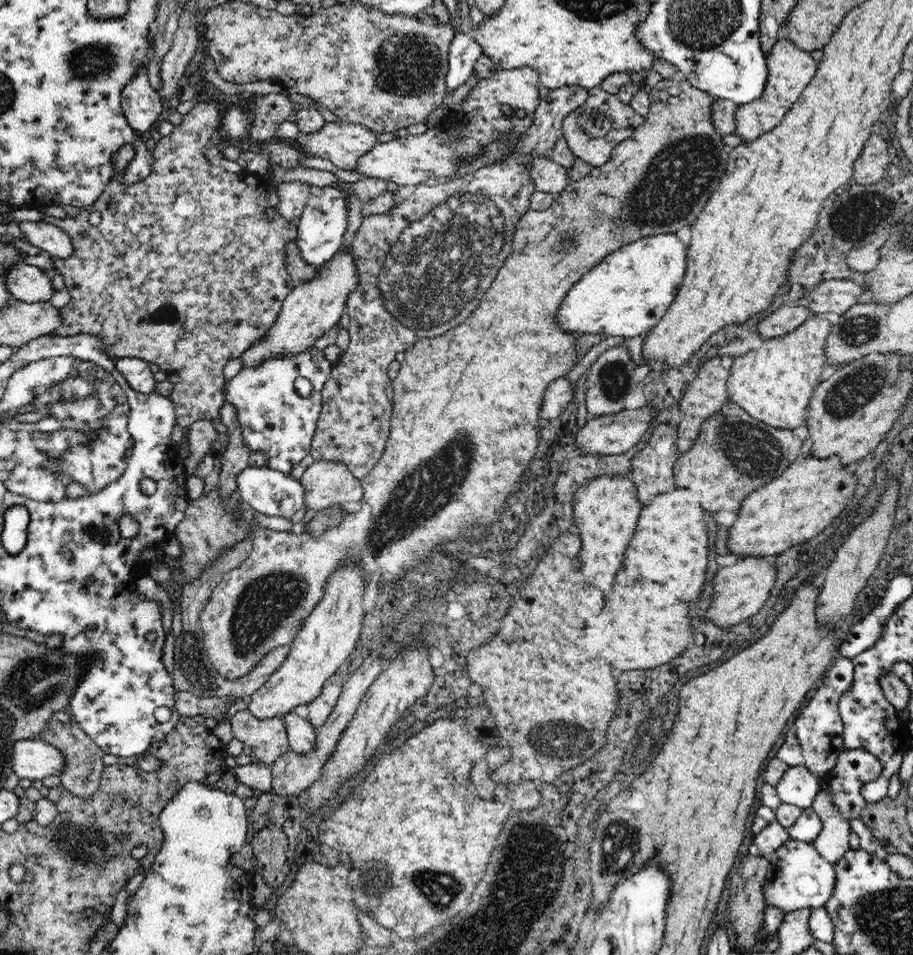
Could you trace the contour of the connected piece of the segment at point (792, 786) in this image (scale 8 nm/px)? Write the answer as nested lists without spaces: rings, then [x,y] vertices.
[[[805,765],[790,766],[776,786],[782,803],[793,804],[798,808],[810,808],[818,794],[820,782]]]

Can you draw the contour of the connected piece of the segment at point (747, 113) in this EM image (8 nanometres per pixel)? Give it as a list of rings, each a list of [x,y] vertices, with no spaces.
[[[778,39],[772,46],[772,50],[765,54],[765,62],[769,71],[767,86],[759,100],[749,104],[742,104],[736,108],[734,119],[736,119],[736,135],[743,139],[743,142],[750,142],[770,132],[780,124],[782,118],[790,106],[794,105],[806,89],[806,86],[814,79],[819,68],[808,51],[804,51],[790,39]]]

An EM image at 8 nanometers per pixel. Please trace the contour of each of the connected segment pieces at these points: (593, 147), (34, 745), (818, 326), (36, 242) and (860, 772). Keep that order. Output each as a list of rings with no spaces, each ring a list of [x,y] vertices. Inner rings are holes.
[[[600,87],[592,88],[588,91],[588,100],[575,108],[563,120],[563,138],[568,143],[570,151],[574,153],[575,158],[580,158],[586,163],[594,167],[602,166],[605,162],[610,160],[612,150],[618,146],[622,141],[627,140],[632,135],[632,132],[644,124],[645,117],[638,114],[630,104],[624,104],[618,100],[618,96],[609,94]],[[592,118],[592,126],[598,130],[602,130],[600,134],[594,134],[594,130],[588,130],[588,120]],[[606,122],[604,128],[600,128]]]
[[[20,739],[14,742],[12,772],[20,778],[42,780],[58,776],[64,770],[64,755],[42,739]]]
[[[815,315],[788,334],[768,338],[762,348],[748,352],[732,364],[726,388],[730,400],[752,418],[774,428],[806,426],[808,402],[818,386],[818,376],[826,364],[826,340],[830,338],[832,316]]]
[[[43,220],[19,223],[23,238],[27,236],[30,244],[49,252],[52,257],[66,258],[72,256],[72,239],[68,233]]]
[[[840,749],[838,760],[823,778],[830,787],[832,803],[849,821],[861,818],[867,802],[861,795],[861,786],[878,780],[882,772],[882,761],[864,750]]]

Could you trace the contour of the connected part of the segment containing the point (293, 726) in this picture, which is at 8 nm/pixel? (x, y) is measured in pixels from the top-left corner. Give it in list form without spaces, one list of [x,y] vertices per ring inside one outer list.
[[[294,710],[283,715],[286,723],[289,748],[298,754],[308,754],[314,750],[316,731],[308,719],[301,718]]]

